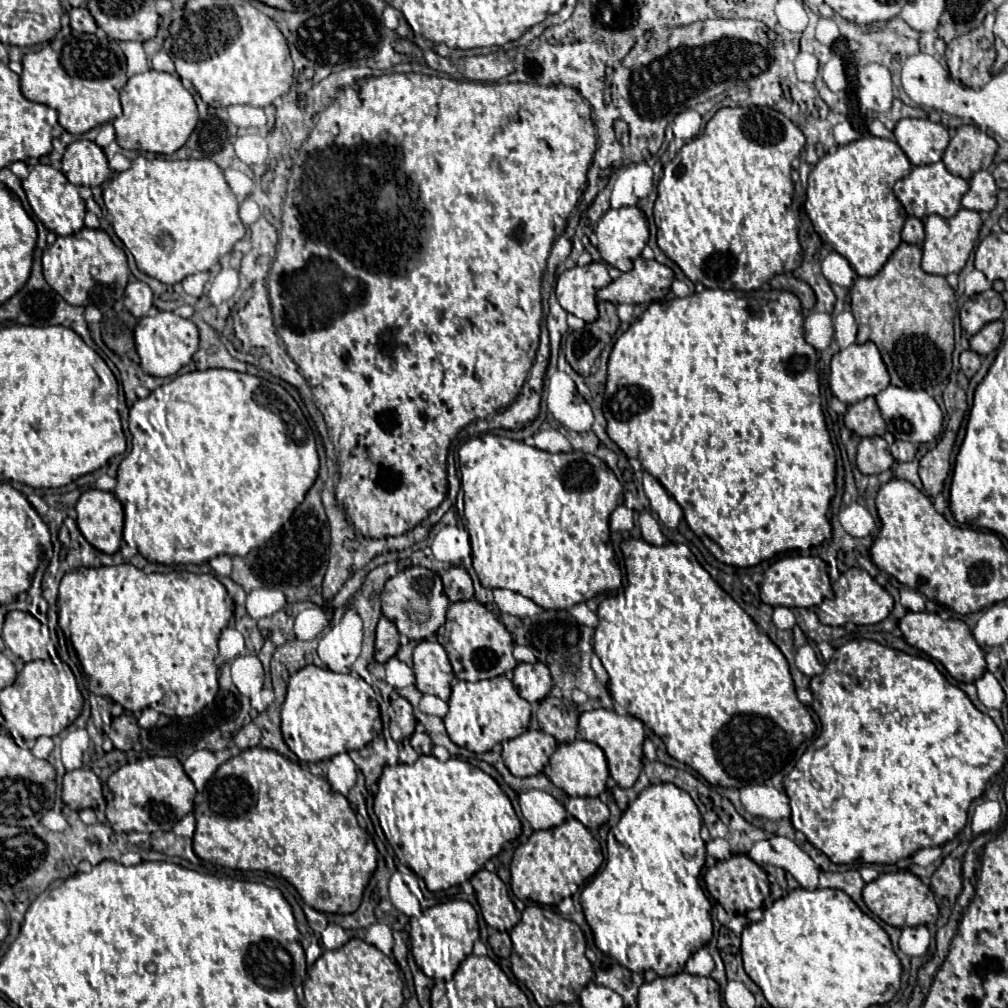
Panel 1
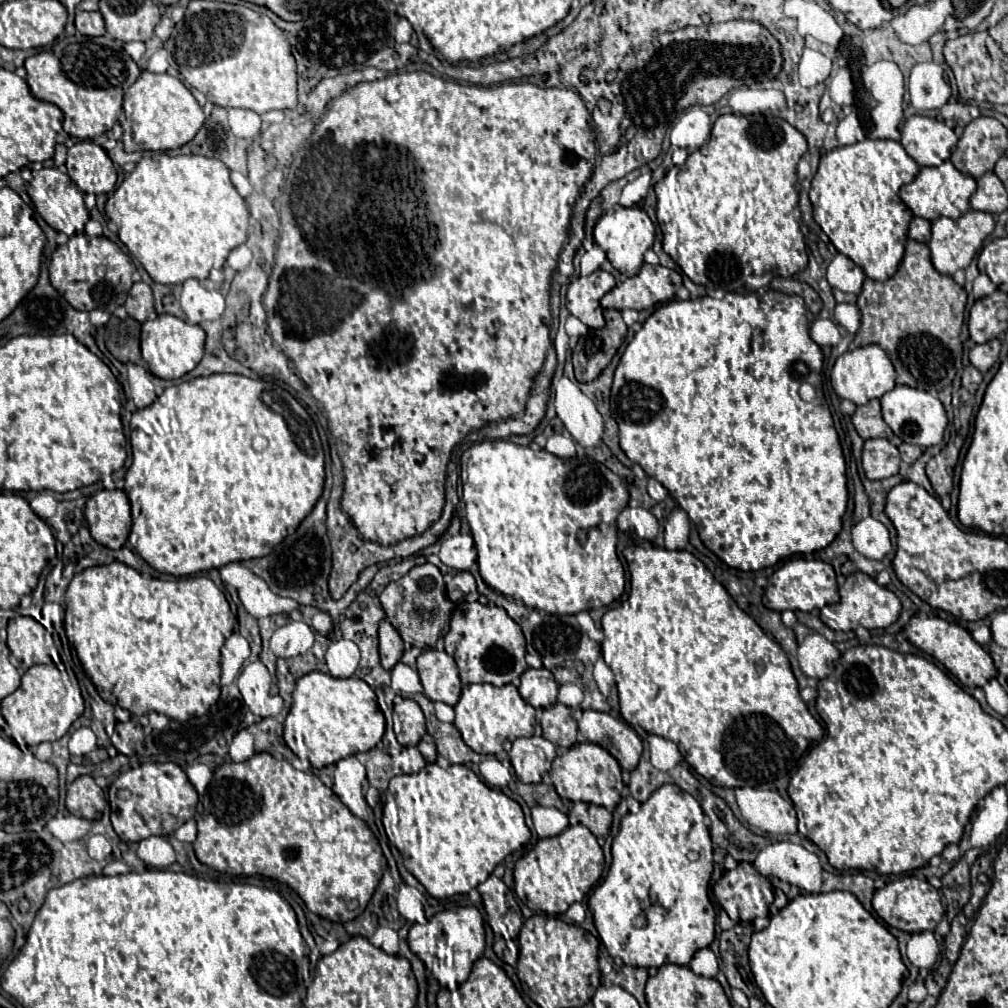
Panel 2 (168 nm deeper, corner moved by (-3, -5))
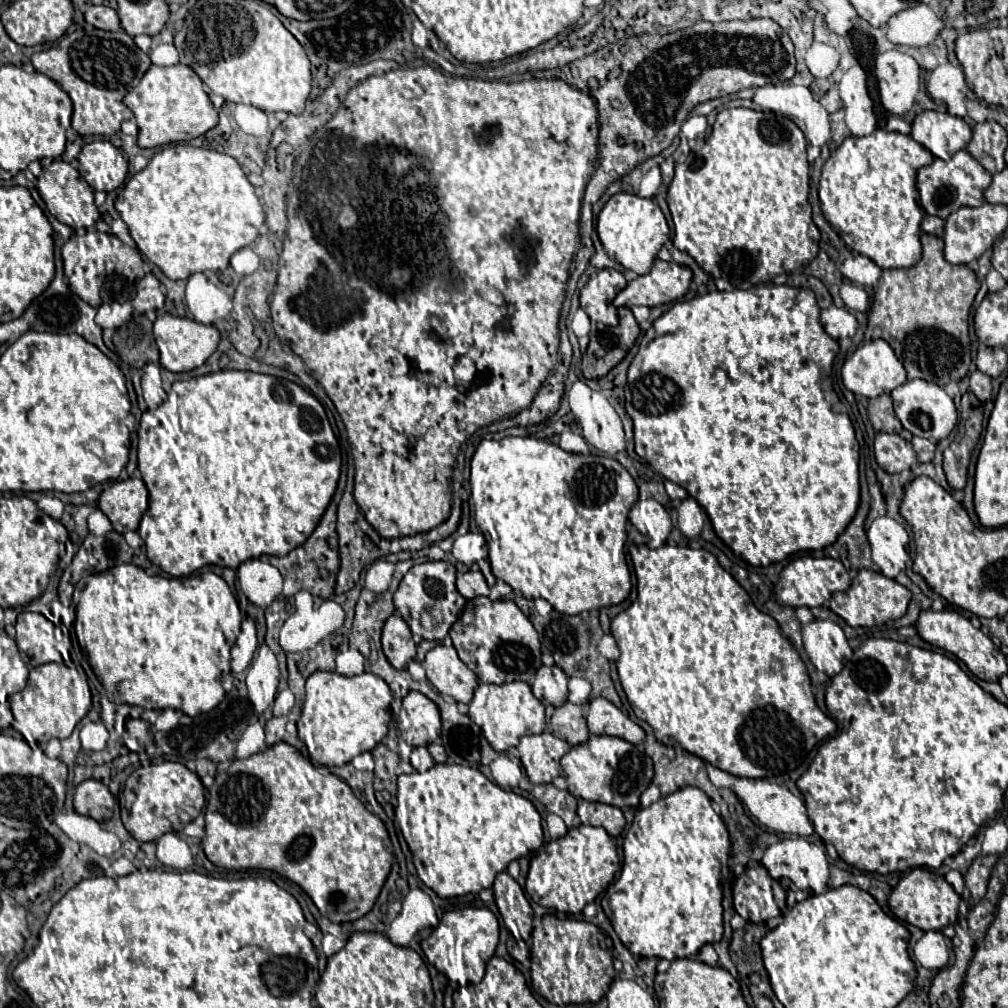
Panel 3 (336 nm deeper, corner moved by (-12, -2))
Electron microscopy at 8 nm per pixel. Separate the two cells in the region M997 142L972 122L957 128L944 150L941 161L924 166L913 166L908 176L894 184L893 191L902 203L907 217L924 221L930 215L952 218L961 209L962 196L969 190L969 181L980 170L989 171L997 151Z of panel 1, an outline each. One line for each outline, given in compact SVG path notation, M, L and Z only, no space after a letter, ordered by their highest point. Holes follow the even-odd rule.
M972 122L957 128L944 150L942 163L948 172L970 181L980 170L989 171L997 151L997 142Z
M942 161L924 166L913 166L908 176L897 180L893 187L894 195L902 203L907 217L915 217L921 221L926 220L930 215L952 218L960 211L962 196L968 190L969 181L948 172Z

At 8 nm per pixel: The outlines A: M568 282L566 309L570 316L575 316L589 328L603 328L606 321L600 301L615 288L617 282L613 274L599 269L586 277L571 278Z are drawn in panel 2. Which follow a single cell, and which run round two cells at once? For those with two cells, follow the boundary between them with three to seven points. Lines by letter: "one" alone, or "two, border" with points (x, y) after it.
A: one

